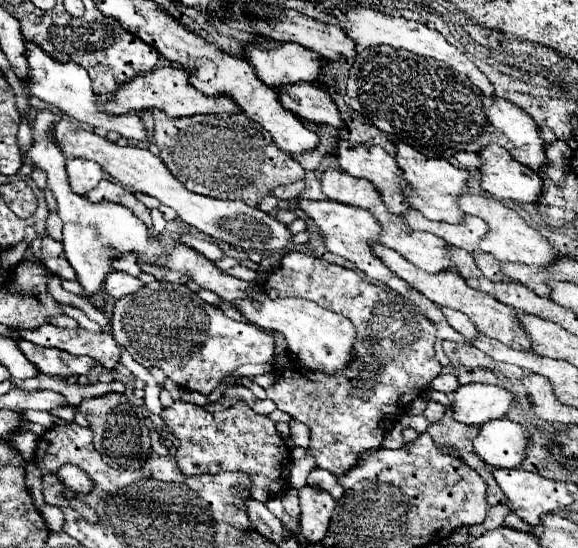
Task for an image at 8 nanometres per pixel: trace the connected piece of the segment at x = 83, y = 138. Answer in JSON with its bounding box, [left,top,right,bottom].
[52,120,290,252]

